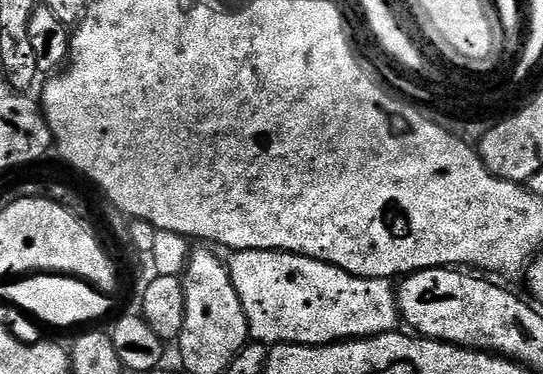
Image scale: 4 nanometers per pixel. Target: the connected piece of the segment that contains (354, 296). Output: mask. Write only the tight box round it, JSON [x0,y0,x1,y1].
[229,249,399,347]

